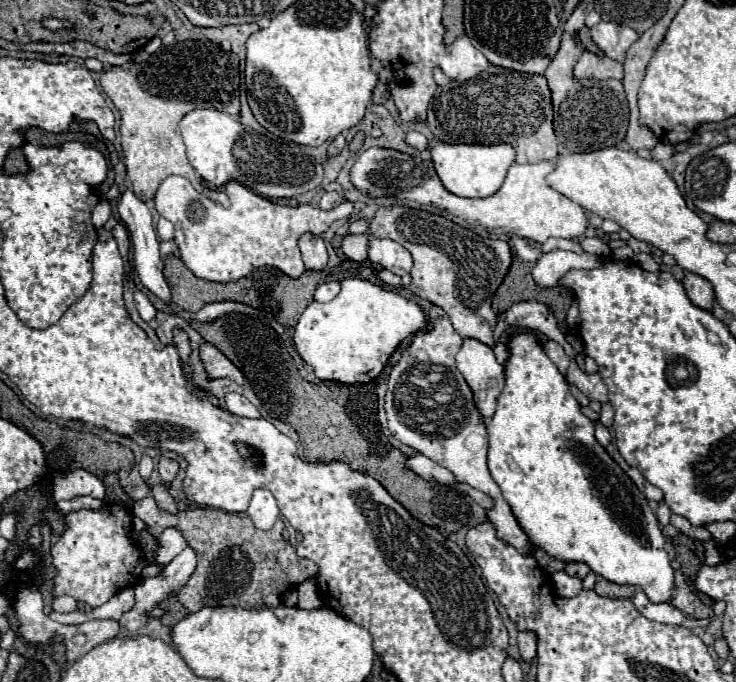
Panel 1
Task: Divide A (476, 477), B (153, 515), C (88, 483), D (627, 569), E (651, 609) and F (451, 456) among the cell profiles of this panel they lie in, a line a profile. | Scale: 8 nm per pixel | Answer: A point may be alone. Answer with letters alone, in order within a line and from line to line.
A F
B
C
D
E

